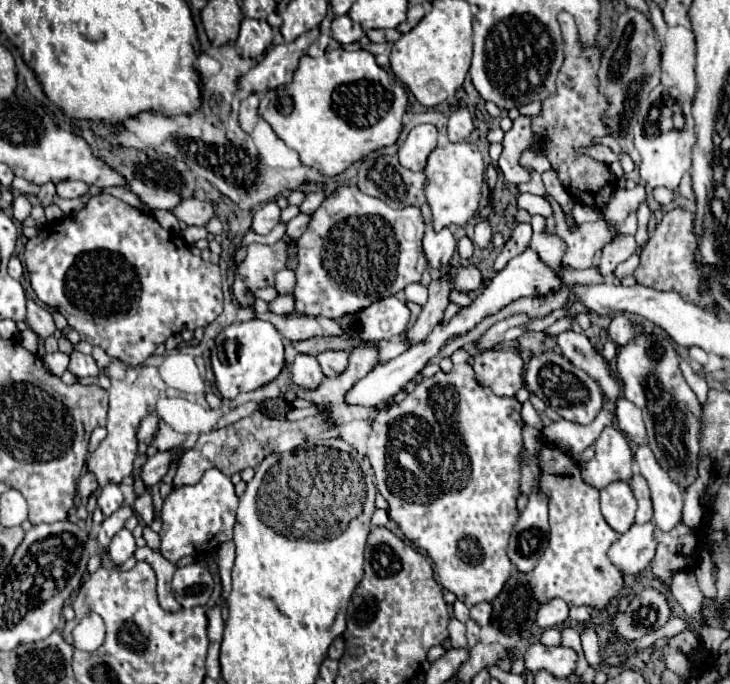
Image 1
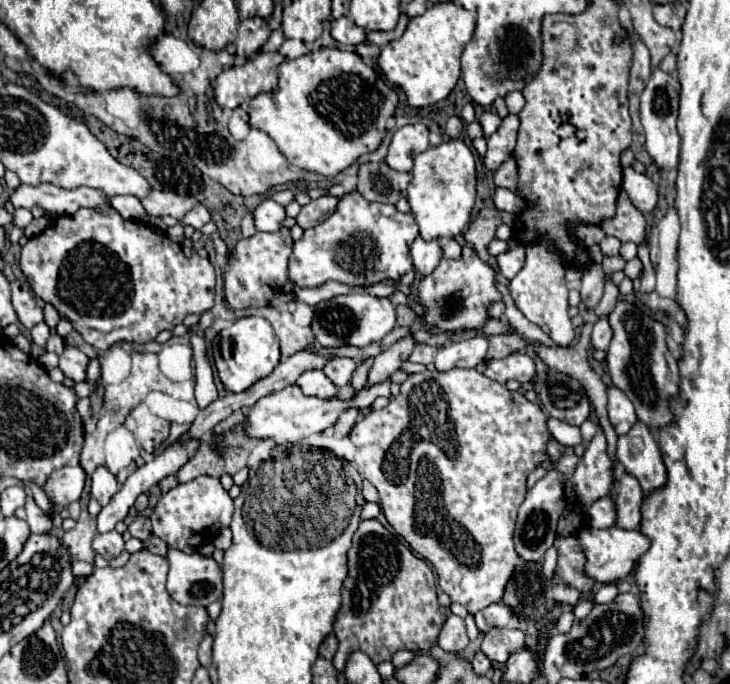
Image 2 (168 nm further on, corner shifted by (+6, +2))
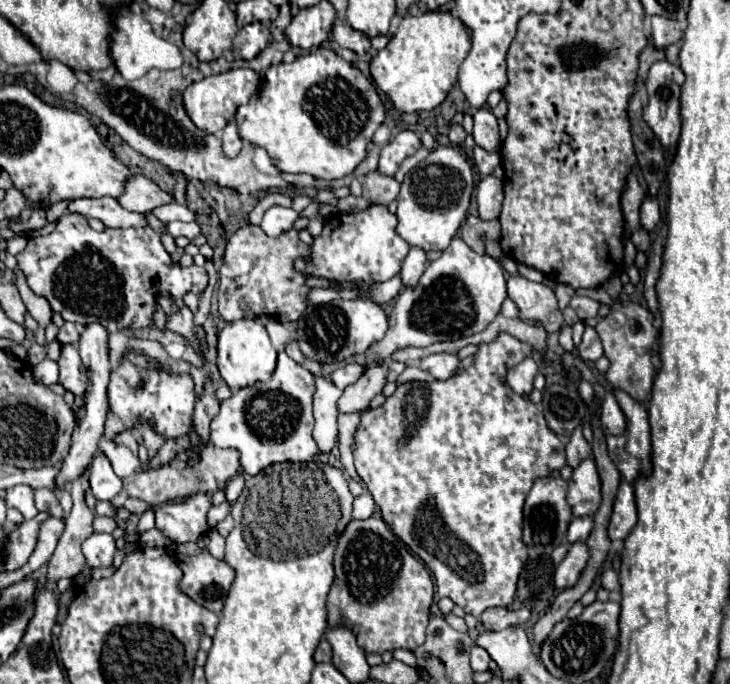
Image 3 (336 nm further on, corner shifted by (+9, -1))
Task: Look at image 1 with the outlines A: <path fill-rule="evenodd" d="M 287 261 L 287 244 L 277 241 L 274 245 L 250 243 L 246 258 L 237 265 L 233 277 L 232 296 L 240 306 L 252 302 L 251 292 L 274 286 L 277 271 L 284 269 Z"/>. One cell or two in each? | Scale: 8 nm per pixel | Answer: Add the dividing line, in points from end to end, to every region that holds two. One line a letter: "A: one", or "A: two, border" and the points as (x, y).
A: one

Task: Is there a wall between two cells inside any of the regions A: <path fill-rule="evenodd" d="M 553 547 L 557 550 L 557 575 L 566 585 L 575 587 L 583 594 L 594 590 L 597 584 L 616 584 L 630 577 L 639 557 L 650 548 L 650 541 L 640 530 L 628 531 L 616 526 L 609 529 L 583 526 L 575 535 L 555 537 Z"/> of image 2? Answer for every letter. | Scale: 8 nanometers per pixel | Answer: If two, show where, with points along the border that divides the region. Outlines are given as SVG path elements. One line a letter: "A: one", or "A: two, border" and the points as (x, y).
A: two, border (577, 534), (578, 545), (585, 557), (582, 570), (597, 583)

